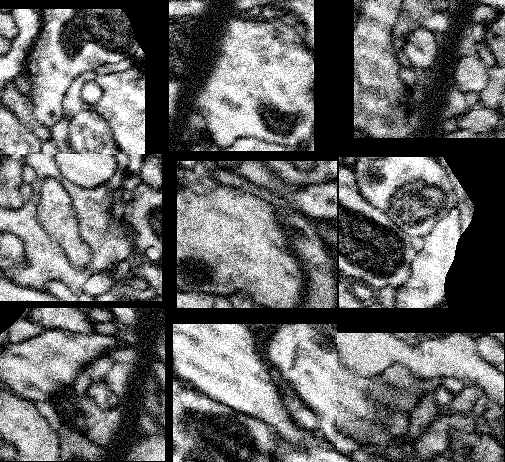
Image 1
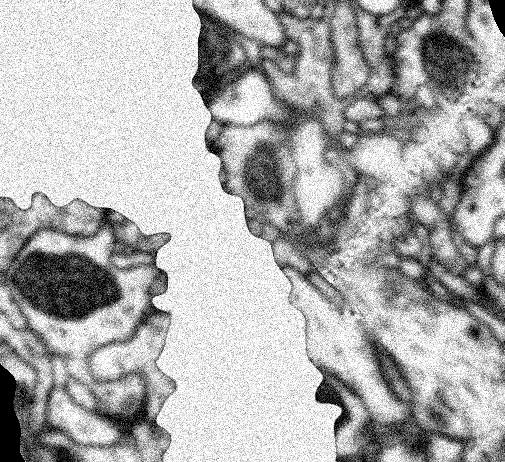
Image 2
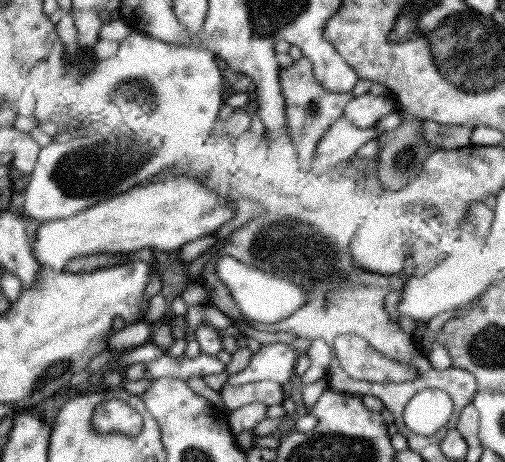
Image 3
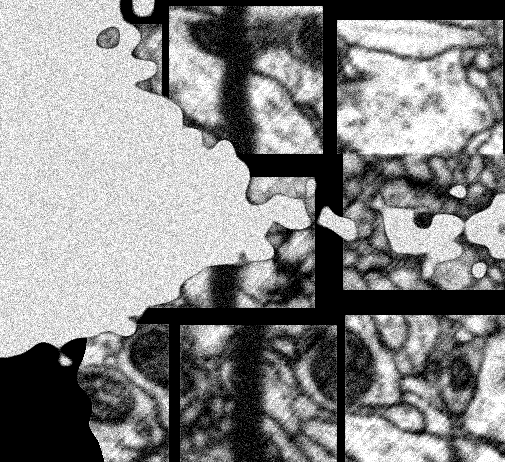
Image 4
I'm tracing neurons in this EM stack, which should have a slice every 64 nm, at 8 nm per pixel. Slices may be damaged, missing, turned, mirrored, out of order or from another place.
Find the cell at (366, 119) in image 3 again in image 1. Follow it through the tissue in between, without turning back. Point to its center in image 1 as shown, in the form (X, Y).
(419, 47)

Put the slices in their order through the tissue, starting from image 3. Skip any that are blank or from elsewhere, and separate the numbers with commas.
3, 2, 1, 4

